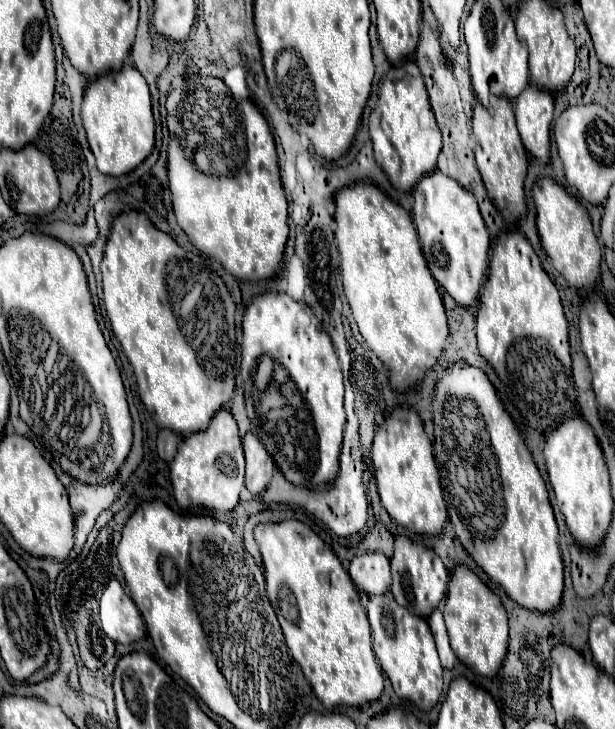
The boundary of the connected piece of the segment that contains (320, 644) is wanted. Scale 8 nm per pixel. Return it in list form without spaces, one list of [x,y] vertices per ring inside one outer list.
[[[298,520],[266,522],[254,528],[254,538],[258,542],[264,576],[268,586],[268,600],[276,610],[278,622],[282,626],[288,650],[292,658],[300,664],[304,676],[310,680],[314,694],[328,708],[332,706],[360,706],[364,702],[380,698],[384,690],[384,678],[372,650],[372,632],[368,624],[366,610],[360,606],[354,582],[342,568],[340,560],[334,556],[330,546],[306,524]]]

